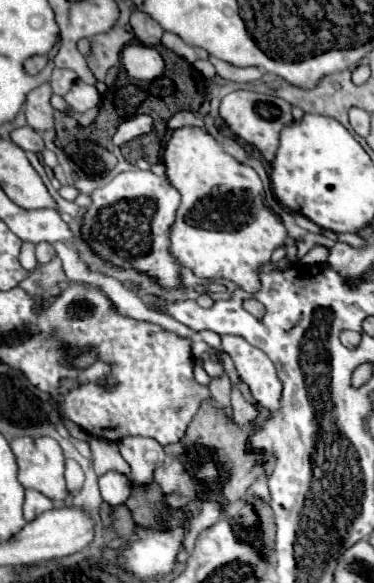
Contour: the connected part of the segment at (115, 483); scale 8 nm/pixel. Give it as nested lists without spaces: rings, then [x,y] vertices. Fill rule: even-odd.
[[[107,472],[99,478],[101,496],[107,504],[125,504],[131,494],[131,480],[119,472]]]

